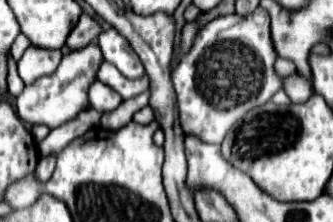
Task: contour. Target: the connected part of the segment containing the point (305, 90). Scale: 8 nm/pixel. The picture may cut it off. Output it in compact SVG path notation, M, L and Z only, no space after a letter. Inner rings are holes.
M294 72L290 76L284 76L282 78L282 90L288 94L288 98L294 104L302 104L302 102L306 102L314 94L312 80L306 78L306 76L302 76L300 72Z

